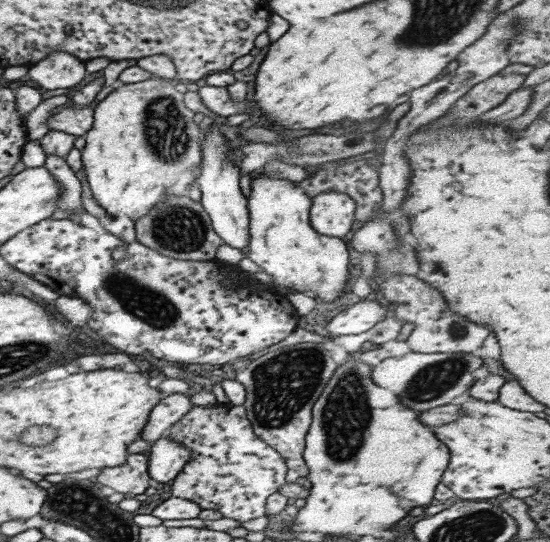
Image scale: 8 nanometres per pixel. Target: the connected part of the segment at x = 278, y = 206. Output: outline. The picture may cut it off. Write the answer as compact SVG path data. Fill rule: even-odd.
M263 168L257 170L258 174L254 180L250 181L251 192L248 200L248 208L249 208L249 253L248 258L251 261L254 261L262 268L262 270L269 274L271 278L273 278L274 285L277 286L285 286L291 288L295 292L305 293L305 291L314 291L316 298L321 299L325 302L340 302L341 297L350 290L350 285L347 283L349 281L347 266L350 263L350 258L353 255L352 250L349 248L349 245L343 242L341 238L326 236L320 233L317 233L313 226L310 224L310 207L312 206L312 199L298 186L297 182L285 180L285 179L277 179L277 178L266 178L265 173L263 172Z

